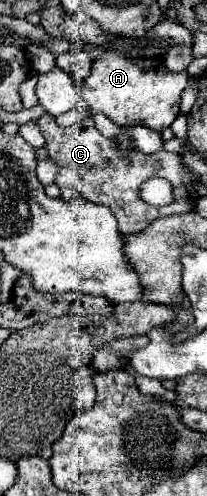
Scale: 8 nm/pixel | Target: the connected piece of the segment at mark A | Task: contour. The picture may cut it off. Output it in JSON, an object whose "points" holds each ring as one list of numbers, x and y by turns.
{"points":[[104,54,98,60,94,60,92,64,92,74,86,78,86,82,80,86,82,92,82,100,86,102,86,106,92,112,100,112,104,116,108,116,114,124,142,124,148,126,152,130,164,130,166,126,170,126,174,122,174,118,180,112,180,94,186,88,188,82,188,74,186,72,178,72,172,74,164,68,162,60,138,60,134,62,132,58,122,58,118,54]]}

